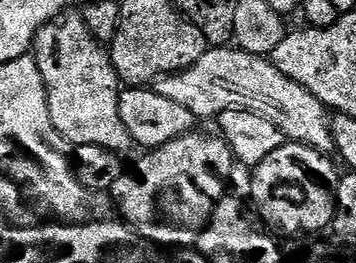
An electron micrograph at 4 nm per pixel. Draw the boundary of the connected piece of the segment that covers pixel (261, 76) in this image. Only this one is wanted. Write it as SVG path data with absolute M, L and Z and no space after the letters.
M211 47L193 67L160 77L153 88L157 95L165 95L165 99L173 99L173 103L187 108L196 119L215 119L230 109L253 111L277 123L288 142L308 145L325 154L332 152L331 117L327 106L320 103L317 95L305 91L301 83L293 83L293 79L281 75L267 57L254 57L238 47Z

